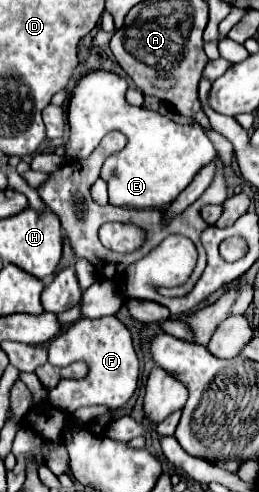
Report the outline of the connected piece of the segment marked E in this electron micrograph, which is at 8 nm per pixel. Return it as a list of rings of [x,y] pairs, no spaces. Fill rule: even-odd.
[[[104,69],[88,71],[78,79],[68,103],[70,137],[66,159],[86,159],[98,145],[94,141],[100,141],[108,131],[124,133],[128,139],[124,151],[108,157],[100,171],[100,177],[108,181],[110,203],[116,207],[164,209],[216,157],[216,149],[196,121],[192,125],[180,125],[152,109],[128,105],[124,99],[126,87],[124,77]],[[112,169],[116,169],[114,177]]]

